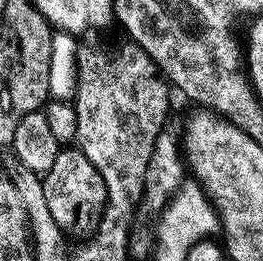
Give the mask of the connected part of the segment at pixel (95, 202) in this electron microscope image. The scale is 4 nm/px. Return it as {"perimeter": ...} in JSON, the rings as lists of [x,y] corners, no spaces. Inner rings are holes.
{"perimeter":[[[76,148],[58,149],[55,162],[43,175],[40,197],[47,204],[55,224],[66,234],[92,235],[97,229],[97,222],[105,211],[107,200],[107,188],[103,184],[103,176],[87,160],[87,156]],[[70,149],[70,150],[69,150]]]}

